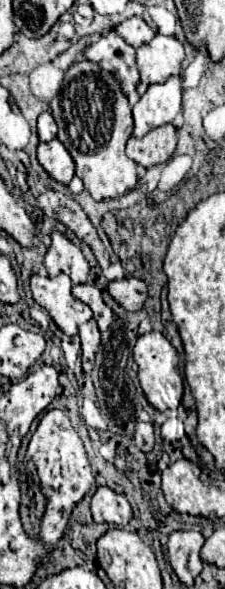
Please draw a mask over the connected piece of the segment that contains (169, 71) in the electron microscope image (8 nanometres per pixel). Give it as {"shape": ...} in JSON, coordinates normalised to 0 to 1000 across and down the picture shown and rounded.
{"shape":[[[698,58],[662,75],[609,81],[609,112],[636,143],[724,143],[804,122],[813,75],[778,61]]]}

